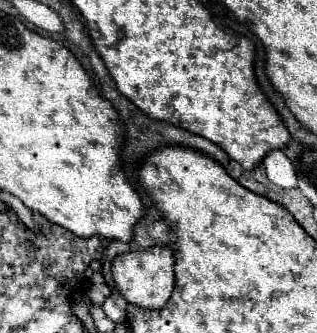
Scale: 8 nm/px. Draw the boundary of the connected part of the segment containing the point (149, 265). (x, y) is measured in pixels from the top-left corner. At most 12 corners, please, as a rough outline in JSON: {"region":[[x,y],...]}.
{"region":[[174,250],[128,252],[112,266],[116,290],[162,308],[174,290]]}

